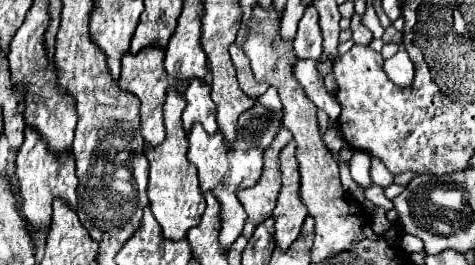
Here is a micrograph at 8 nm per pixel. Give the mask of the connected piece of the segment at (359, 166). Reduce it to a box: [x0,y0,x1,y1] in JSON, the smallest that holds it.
[350,150,374,188]

